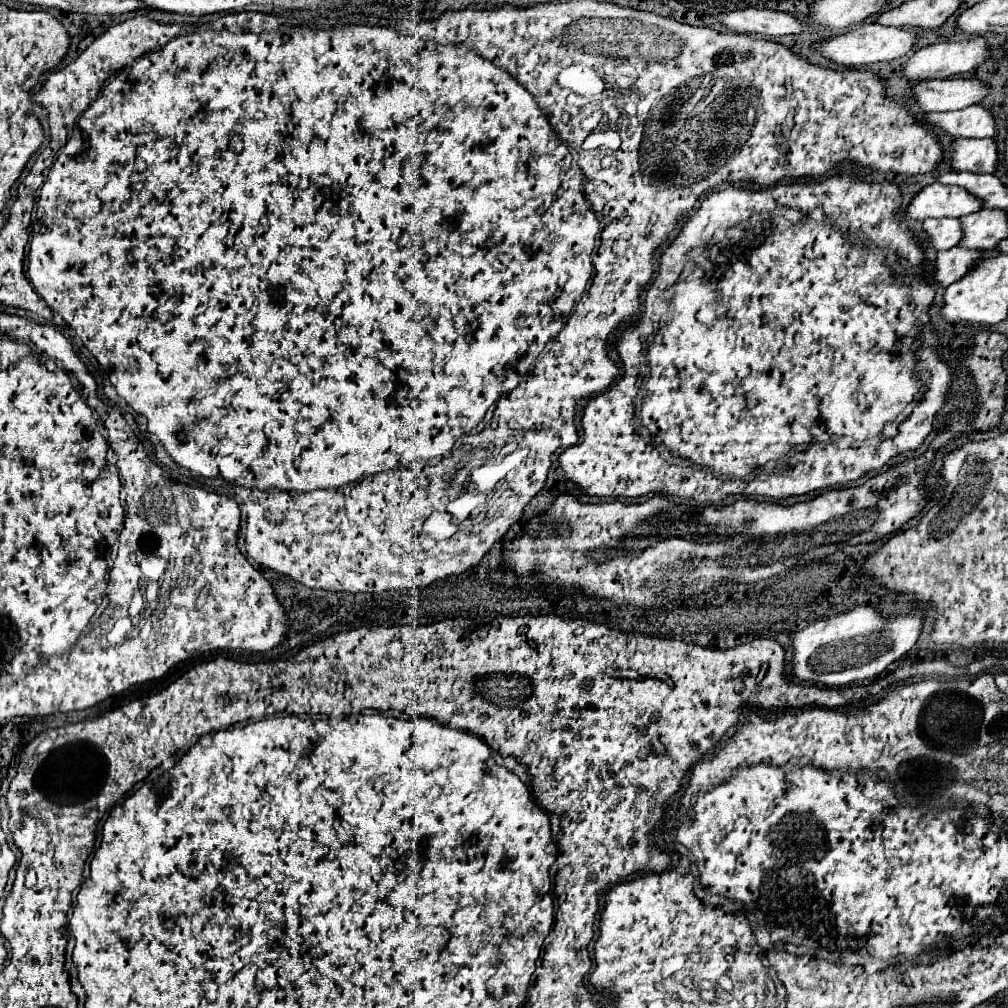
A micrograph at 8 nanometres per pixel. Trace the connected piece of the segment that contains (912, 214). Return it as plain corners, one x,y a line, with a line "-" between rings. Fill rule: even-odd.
935,181
911,199
905,215
915,221
925,221
927,217
961,217
977,209
981,209
981,201
965,189
947,187

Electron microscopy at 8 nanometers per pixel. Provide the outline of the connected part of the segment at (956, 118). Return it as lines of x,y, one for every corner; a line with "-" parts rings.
971,105
951,113
925,113
925,121
951,137
993,137
995,121
981,105

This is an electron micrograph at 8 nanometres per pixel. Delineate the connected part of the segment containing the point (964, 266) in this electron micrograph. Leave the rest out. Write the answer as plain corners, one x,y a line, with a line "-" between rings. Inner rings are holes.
953,247
947,251
939,251
937,259
935,259
935,283
947,287
955,281
959,281
967,269
977,261
981,251
969,251
969,249
961,249
961,247

